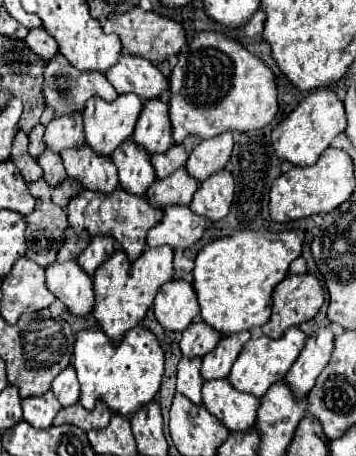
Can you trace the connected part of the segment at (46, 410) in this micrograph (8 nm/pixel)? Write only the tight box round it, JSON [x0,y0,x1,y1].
[22,391,60,429]

